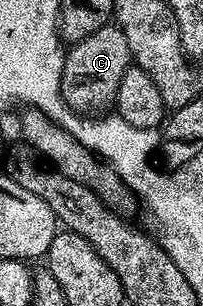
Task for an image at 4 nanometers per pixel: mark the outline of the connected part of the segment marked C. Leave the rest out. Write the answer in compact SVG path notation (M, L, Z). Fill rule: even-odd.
M111 23L100 27L100 31L92 31L88 39L73 42L65 50L62 59L62 98L75 111L85 111L90 115L101 114L113 106L116 87L120 85L121 76L131 64L128 38L122 26Z

